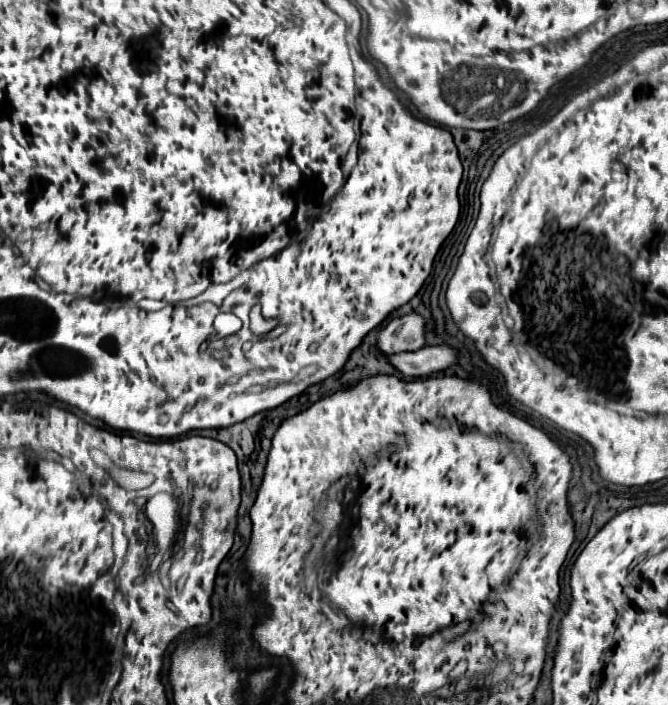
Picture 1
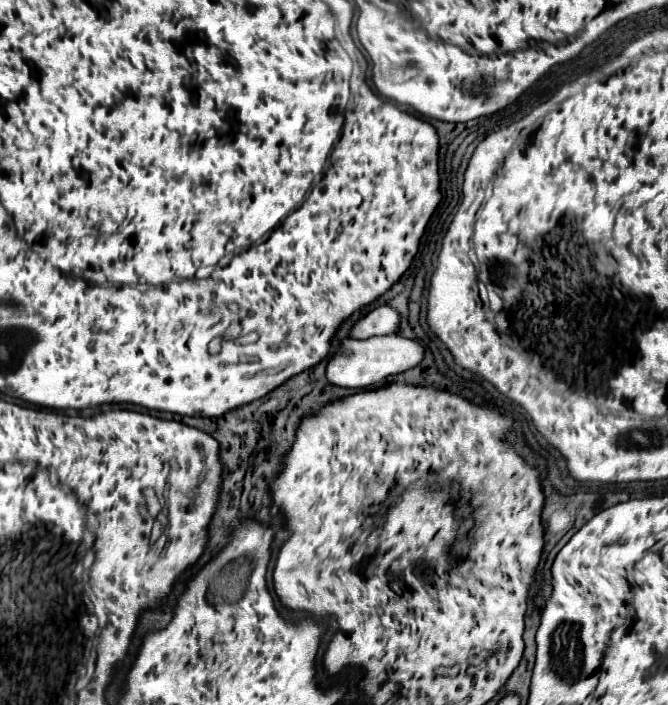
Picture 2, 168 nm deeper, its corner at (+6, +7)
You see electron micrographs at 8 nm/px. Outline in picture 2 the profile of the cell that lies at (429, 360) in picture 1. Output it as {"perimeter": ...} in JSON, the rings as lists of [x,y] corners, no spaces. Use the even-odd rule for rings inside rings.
{"perimeter":[[[376,336],[366,340],[346,338],[340,350],[332,356],[326,366],[326,376],[332,384],[342,388],[368,388],[372,384],[382,384],[390,376],[402,374],[424,360],[424,348],[416,340],[408,340],[404,336]]]}

